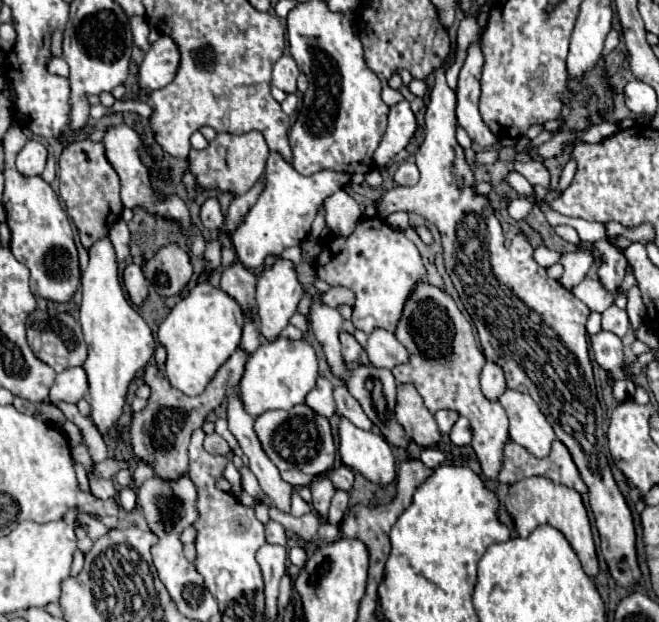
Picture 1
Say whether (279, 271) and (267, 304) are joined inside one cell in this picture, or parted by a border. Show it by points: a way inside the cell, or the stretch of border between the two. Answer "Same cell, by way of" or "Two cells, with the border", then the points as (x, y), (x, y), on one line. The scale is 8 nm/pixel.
Same cell, by way of (268, 304)

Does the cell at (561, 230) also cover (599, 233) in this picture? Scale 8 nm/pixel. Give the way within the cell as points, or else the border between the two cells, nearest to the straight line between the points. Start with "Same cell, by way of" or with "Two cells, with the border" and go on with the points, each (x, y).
Two cells, with the border (560, 222), (562, 225), (572, 226), (572, 228), (574, 228), (574, 230), (577, 232), (577, 235), (580, 237), (581, 241)

